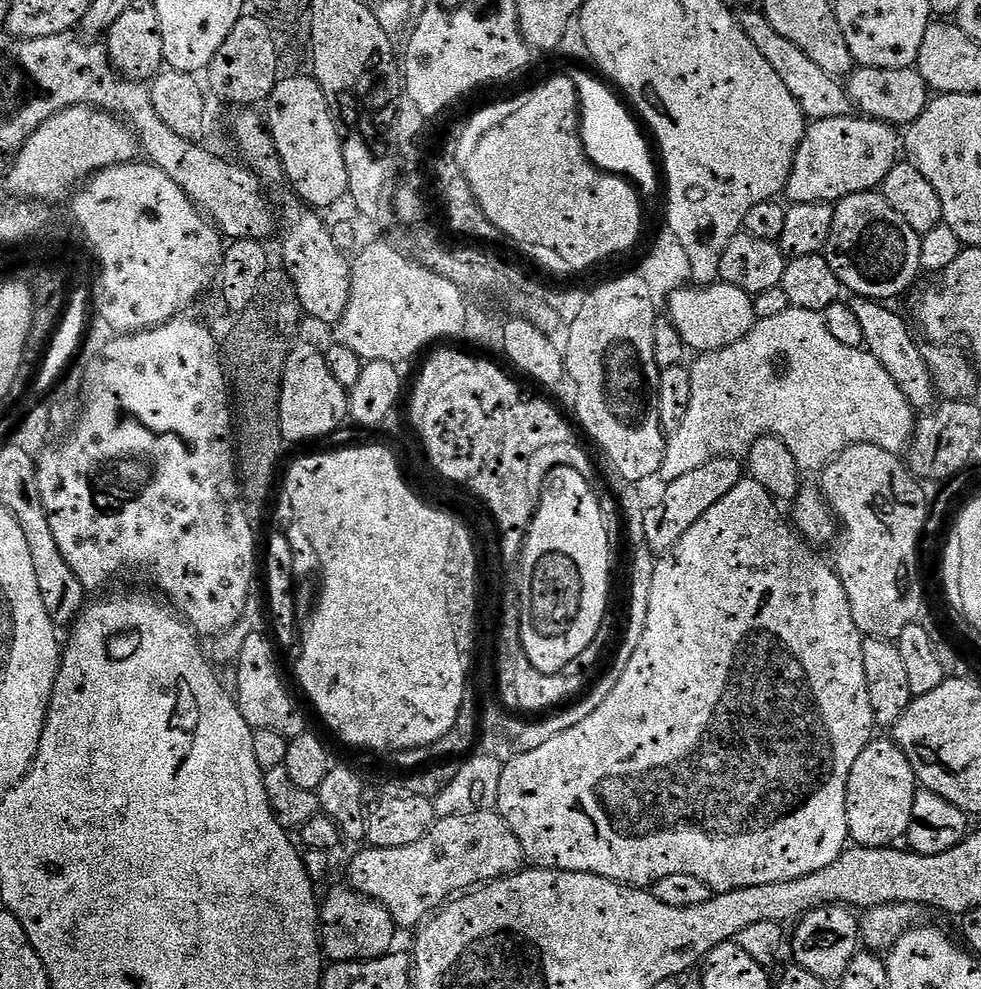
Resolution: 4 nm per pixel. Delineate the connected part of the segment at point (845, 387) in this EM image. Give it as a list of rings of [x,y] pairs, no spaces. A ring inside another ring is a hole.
[[[790,307],[786,310],[786,314],[778,314],[774,318],[766,318],[765,320],[757,320],[756,324],[750,330],[750,334],[746,334],[746,338],[742,338],[738,342],[734,342],[734,346],[726,346],[717,352],[706,352],[695,357],[696,361],[690,364],[692,377],[690,378],[691,397],[690,408],[686,413],[686,418],[682,421],[682,426],[670,436],[664,450],[664,461],[658,473],[659,479],[664,484],[674,482],[678,478],[682,478],[682,474],[690,474],[690,470],[698,470],[698,466],[706,466],[706,462],[710,462],[714,458],[722,458],[723,456],[731,456],[733,458],[747,457],[750,446],[754,446],[754,442],[758,442],[758,438],[763,436],[776,436],[782,442],[786,442],[786,447],[790,449],[790,454],[794,454],[794,462],[798,462],[801,473],[819,474],[823,472],[832,459],[838,454],[842,454],[850,446],[855,444],[873,444],[887,452],[899,453],[900,449],[900,416],[904,416],[910,412],[910,405],[902,390],[898,388],[893,378],[890,378],[885,367],[882,366],[878,359],[874,358],[874,354],[868,352],[863,347],[851,348],[850,346],[842,346],[842,342],[837,342],[830,335],[830,330],[826,330],[826,322],[821,313],[814,310],[802,310],[801,308]]]

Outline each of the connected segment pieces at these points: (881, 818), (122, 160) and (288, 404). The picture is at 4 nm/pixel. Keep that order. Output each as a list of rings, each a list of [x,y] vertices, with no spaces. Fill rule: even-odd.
[[[873,739],[858,754],[848,779],[846,818],[851,843],[861,848],[886,848],[903,841],[912,821],[917,791],[918,781],[904,751],[891,739]]]
[[[67,108],[50,117],[24,143],[8,169],[6,179],[20,195],[17,197],[28,202],[48,202],[44,200],[67,197],[77,186],[110,166],[133,163],[137,159],[136,152],[138,156],[136,133],[123,120],[109,112],[101,112],[99,108]]]
[[[304,344],[293,347],[280,383],[280,429],[285,441],[320,440],[348,420],[348,393],[335,380],[325,353]]]

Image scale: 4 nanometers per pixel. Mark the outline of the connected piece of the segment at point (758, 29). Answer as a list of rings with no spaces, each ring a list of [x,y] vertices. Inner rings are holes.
[[[763,11],[739,13],[738,19],[746,38],[750,38],[750,42],[754,42],[754,47],[758,49],[758,54],[762,54],[762,58],[766,58],[770,66],[774,66],[778,78],[782,78],[786,90],[794,94],[798,106],[809,121],[842,118],[853,111],[854,105],[848,97],[847,87],[837,77],[826,74],[822,66],[814,66],[814,62],[810,62],[810,58],[806,58],[806,54],[802,54],[802,50],[794,46],[794,42],[782,38],[782,34],[778,34],[778,30],[770,26]]]

